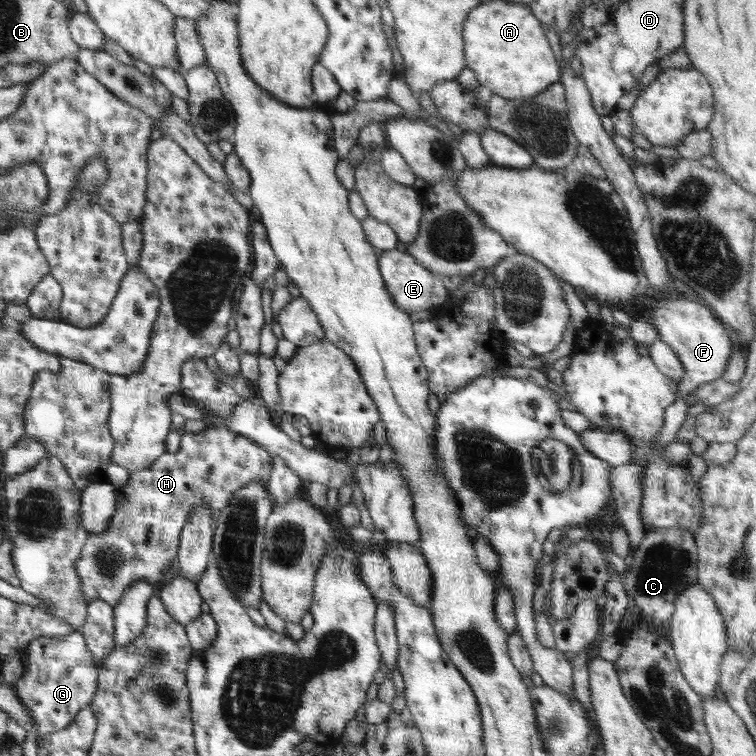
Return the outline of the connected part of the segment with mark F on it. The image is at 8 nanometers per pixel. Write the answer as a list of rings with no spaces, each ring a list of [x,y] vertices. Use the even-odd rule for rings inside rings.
[[[660,295],[655,297],[657,300],[652,304],[652,312],[650,312],[652,324],[656,326],[655,330],[658,330],[658,339],[674,349],[684,372],[680,383],[677,384],[675,401],[666,407],[664,425],[653,441],[655,449],[660,450],[675,442],[676,434],[688,416],[686,396],[701,384],[720,379],[724,374],[732,354],[729,338],[732,335],[726,334],[723,324],[717,320],[709,307],[706,308],[698,302],[692,302],[684,296],[676,298],[676,296]]]

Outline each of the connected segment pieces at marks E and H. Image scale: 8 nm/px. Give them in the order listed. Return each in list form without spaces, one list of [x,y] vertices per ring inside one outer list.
[[[402,247],[392,250],[378,251],[378,269],[386,283],[386,290],[394,300],[397,308],[411,314],[419,311],[433,310],[447,300],[446,287],[438,274],[424,268],[414,257],[410,256]]]
[[[208,426],[201,432],[181,436],[177,452],[164,452],[144,470],[136,470],[129,474],[125,486],[116,487],[116,514],[112,514],[106,530],[100,534],[88,532],[86,542],[82,546],[80,558],[74,567],[81,579],[84,599],[90,602],[102,599],[112,608],[126,592],[126,589],[136,581],[148,581],[150,585],[161,580],[164,571],[178,554],[182,527],[190,517],[190,511],[196,505],[208,505],[212,509],[212,516],[216,517],[220,509],[228,506],[231,494],[252,481],[262,483],[268,493],[268,477],[272,471],[272,454],[261,445],[245,438],[226,427],[214,428]]]

